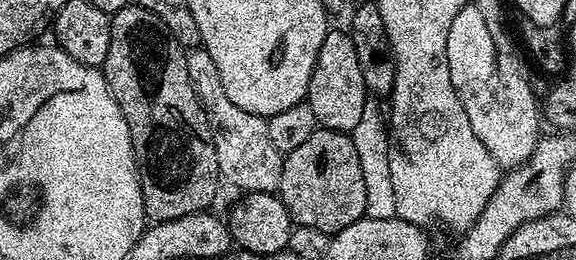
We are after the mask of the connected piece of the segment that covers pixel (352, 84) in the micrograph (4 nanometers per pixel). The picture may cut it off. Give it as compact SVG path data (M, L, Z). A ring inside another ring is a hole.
M330 30L326 38L322 38L322 50L318 50L318 58L314 62L314 74L310 74L310 86L306 102L310 110L314 110L314 118L321 128L329 128L335 132L351 133L362 119L362 110L370 103L370 93L362 78L362 65L358 63L358 50L354 50L354 42L347 31Z

